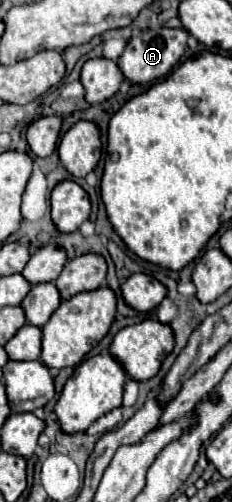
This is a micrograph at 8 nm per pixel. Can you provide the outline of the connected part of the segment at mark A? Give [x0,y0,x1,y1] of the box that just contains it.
[117,27,189,83]

